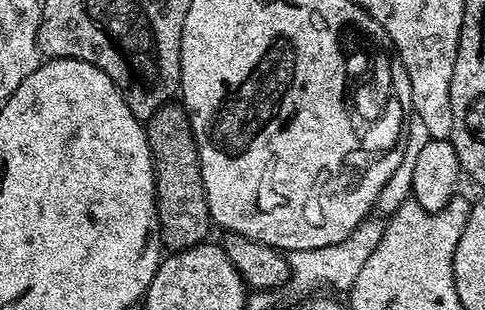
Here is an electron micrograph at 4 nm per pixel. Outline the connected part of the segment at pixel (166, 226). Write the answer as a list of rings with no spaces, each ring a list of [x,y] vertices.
[[[167,105],[161,107],[156,113],[152,113],[150,119],[145,120],[146,140],[150,156],[154,162],[154,196],[158,206],[158,231],[162,234],[162,246],[167,252],[184,251],[194,247],[198,243],[207,242],[211,238],[210,227],[212,220],[206,190],[204,189],[204,177],[200,169],[200,157],[196,137],[192,133],[190,118],[186,108],[181,105]]]

